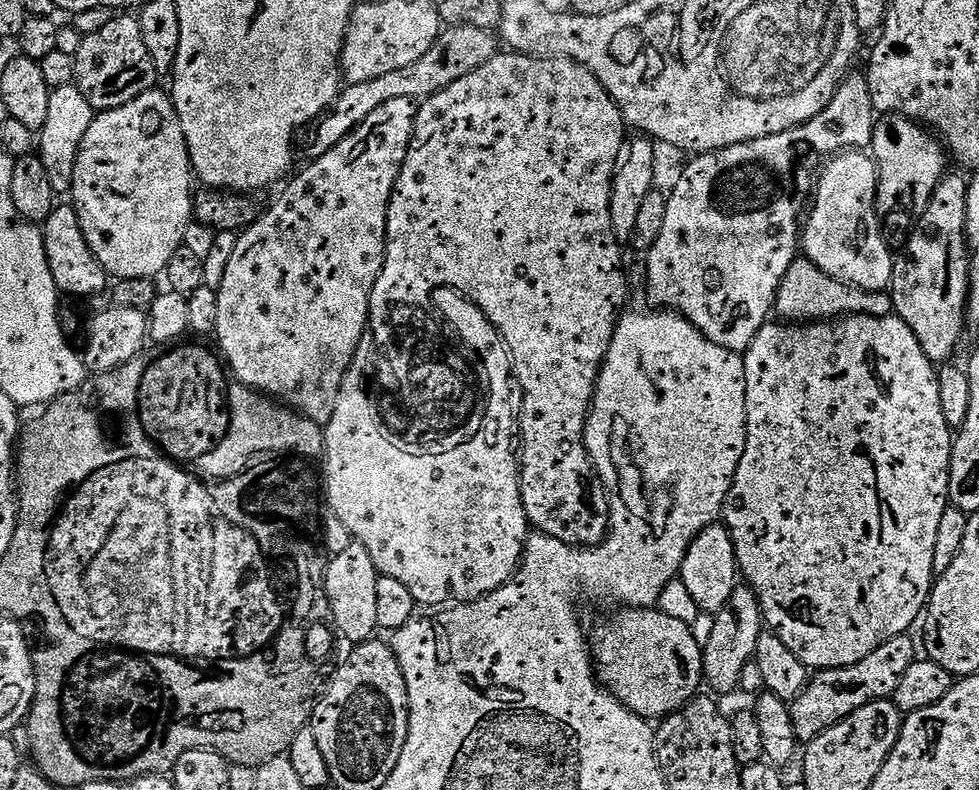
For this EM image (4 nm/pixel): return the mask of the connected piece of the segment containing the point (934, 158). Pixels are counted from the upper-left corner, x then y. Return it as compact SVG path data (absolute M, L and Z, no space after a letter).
M884 114L875 121L872 128L870 155L876 161L876 207L881 217L888 216L896 207L908 208L919 205L928 195L937 173L946 167L946 152L941 141L925 125L918 124L907 116Z

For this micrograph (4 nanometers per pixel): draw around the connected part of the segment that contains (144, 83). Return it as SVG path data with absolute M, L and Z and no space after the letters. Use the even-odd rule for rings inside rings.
M132 14L113 16L116 17L106 21L97 32L85 35L74 55L74 85L95 110L116 108L158 84L154 62L143 42L139 19Z

